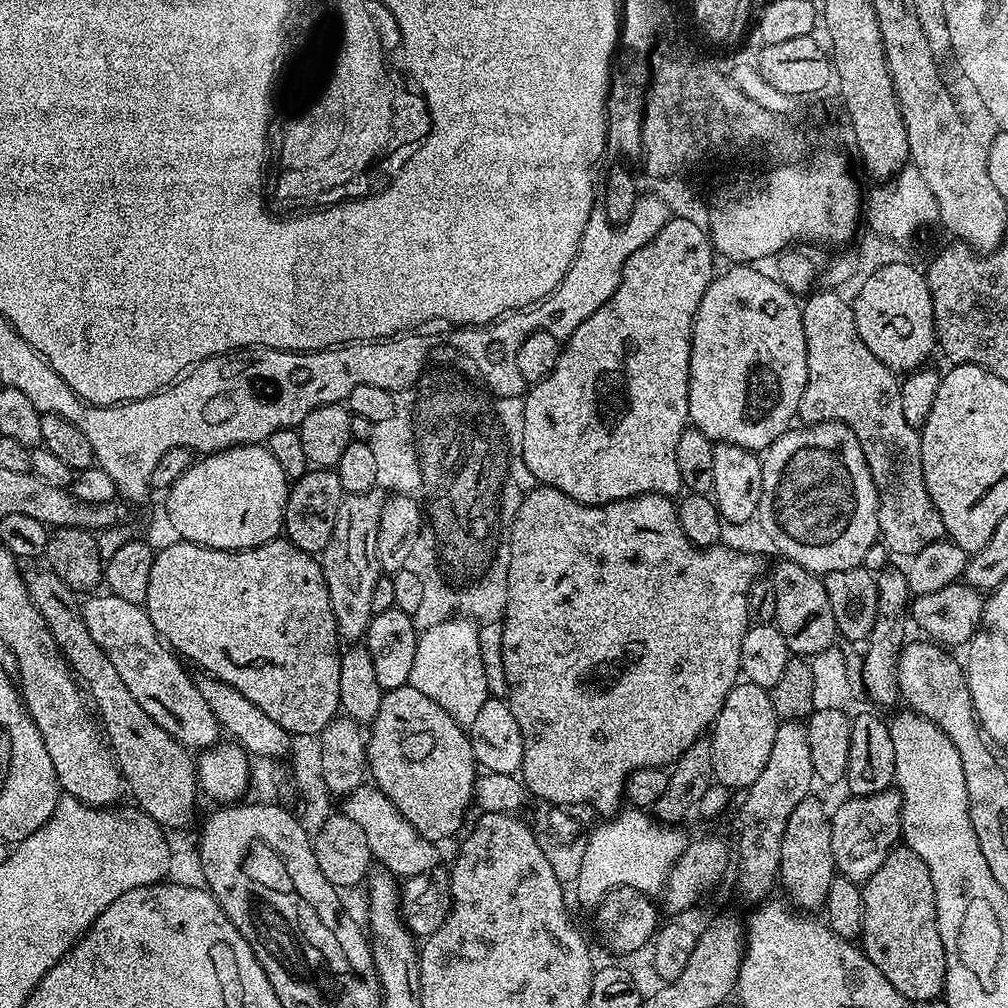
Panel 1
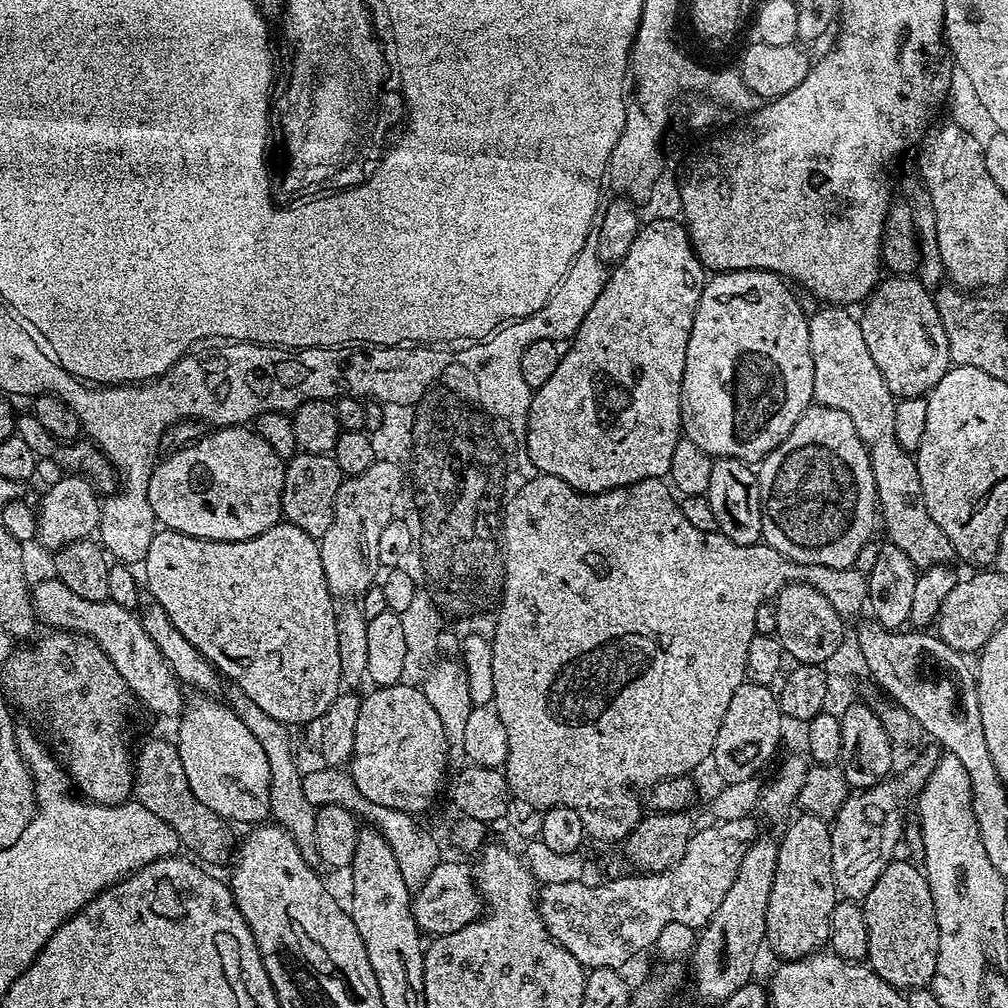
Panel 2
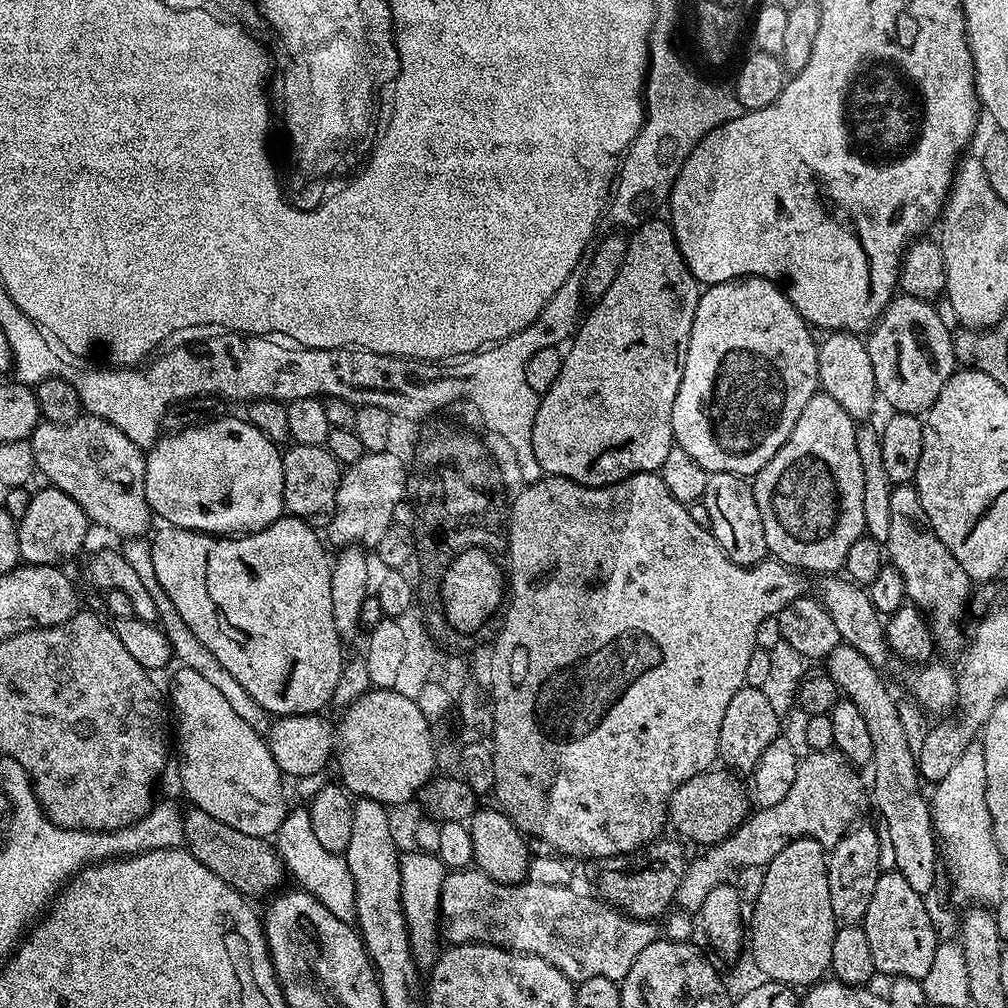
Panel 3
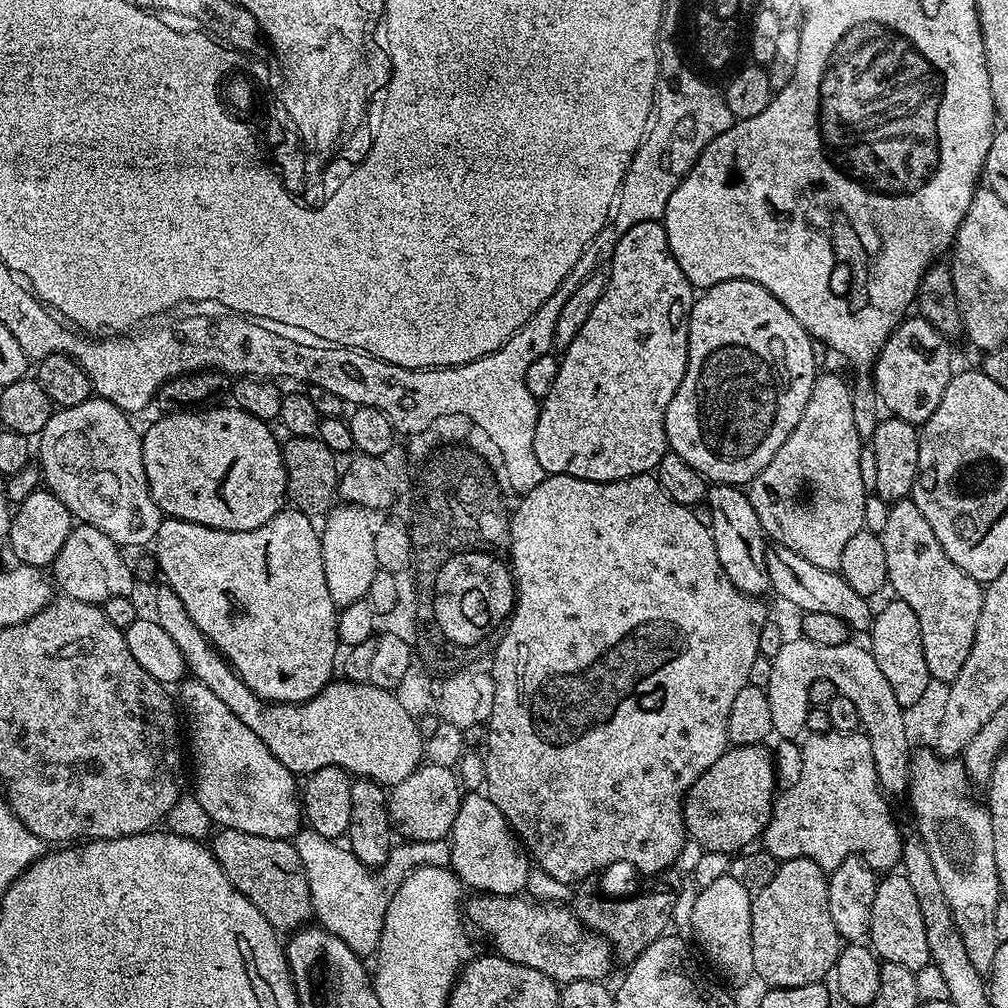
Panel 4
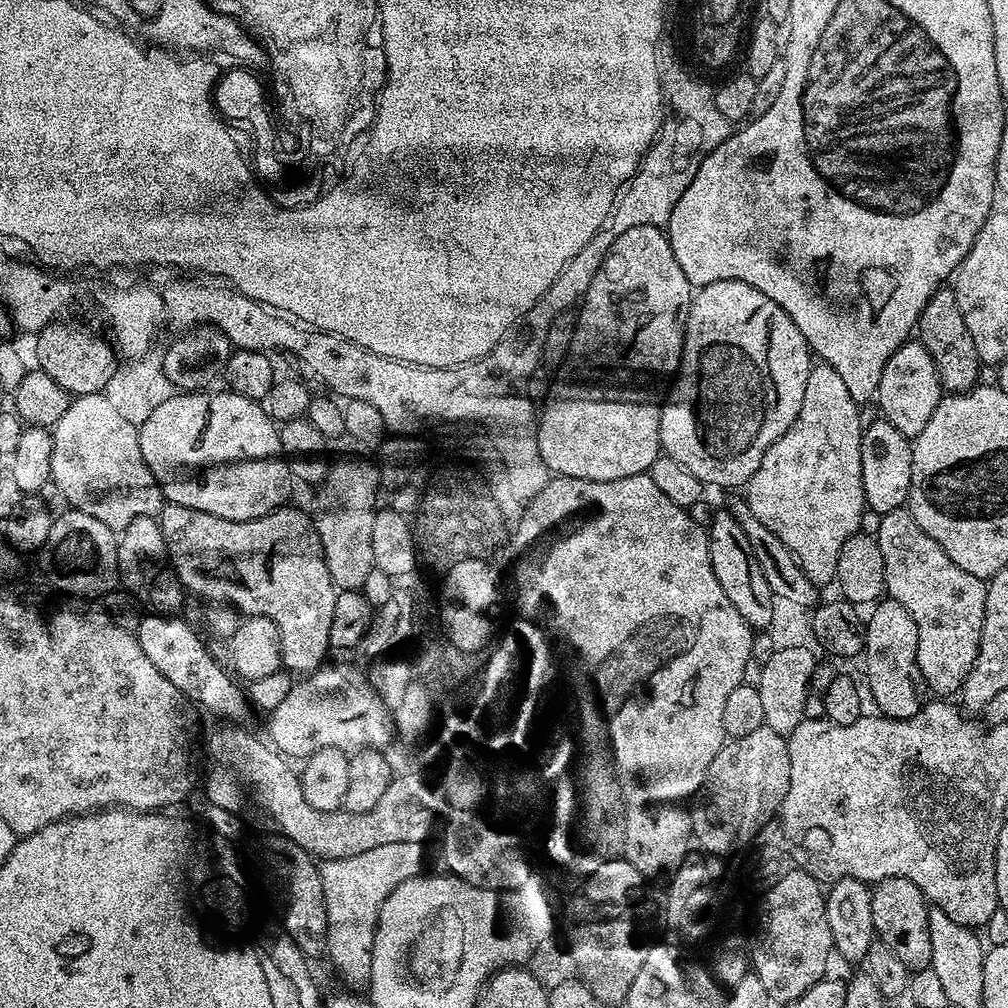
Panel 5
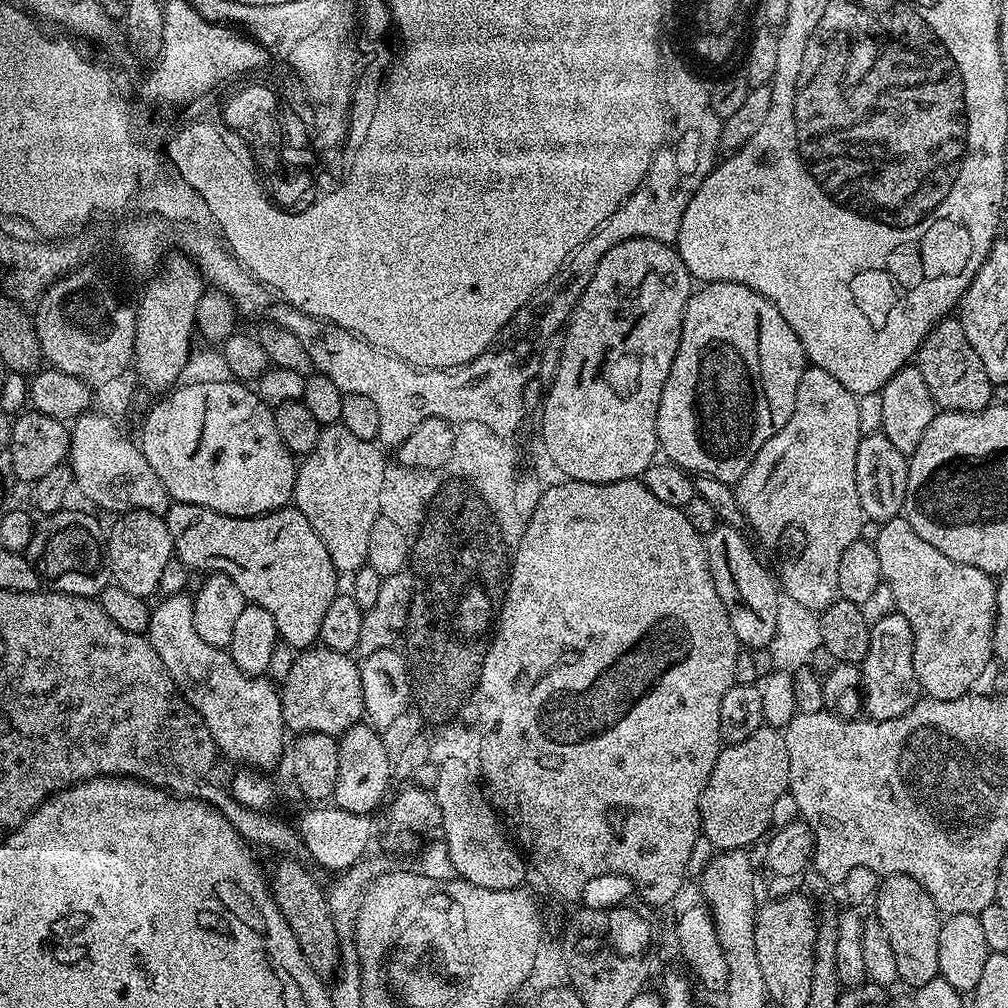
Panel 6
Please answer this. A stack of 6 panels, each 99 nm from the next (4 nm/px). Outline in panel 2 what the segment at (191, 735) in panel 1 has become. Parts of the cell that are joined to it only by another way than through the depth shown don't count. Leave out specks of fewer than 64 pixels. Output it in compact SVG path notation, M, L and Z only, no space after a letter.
M57 578L40 580L37 584L35 581L30 588L30 601L37 621L44 623L45 620L49 629L90 637L108 655L110 662L114 662L118 674L122 674L126 686L139 703L141 700L150 711L160 716L176 718L183 713L185 689L161 654L154 638L142 630L142 622L133 609L118 606L109 599L87 601L74 594Z

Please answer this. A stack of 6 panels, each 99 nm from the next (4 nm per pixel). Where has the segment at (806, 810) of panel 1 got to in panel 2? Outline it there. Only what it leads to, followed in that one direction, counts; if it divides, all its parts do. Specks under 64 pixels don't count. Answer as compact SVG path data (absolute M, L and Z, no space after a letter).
M805 812L799 815L787 828L783 838L779 839L778 864L775 866L774 885L767 903L765 941L784 960L803 960L828 944L830 922L838 902L836 879L832 874L831 827L823 817Z

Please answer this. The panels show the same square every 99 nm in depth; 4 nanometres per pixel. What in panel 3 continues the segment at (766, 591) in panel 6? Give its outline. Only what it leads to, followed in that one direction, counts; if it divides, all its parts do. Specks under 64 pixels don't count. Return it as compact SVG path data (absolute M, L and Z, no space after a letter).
M714 472L706 482L703 501L710 510L711 534L722 546L722 550L743 568L769 559L766 546L766 530L762 530L762 514L758 510L755 487L745 477L729 472Z

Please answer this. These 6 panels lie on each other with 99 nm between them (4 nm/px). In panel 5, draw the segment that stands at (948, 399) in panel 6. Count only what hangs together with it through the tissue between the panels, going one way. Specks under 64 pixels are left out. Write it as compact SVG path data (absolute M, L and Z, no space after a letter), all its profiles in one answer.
M942 286L932 295L930 302L926 302L920 315L918 339L926 346L930 358L934 358L940 387L945 393L968 392L977 387L979 380L976 379L982 365L974 350L974 338L970 338L970 330L966 330L966 318L962 318L962 310L958 310L958 298L951 287Z

